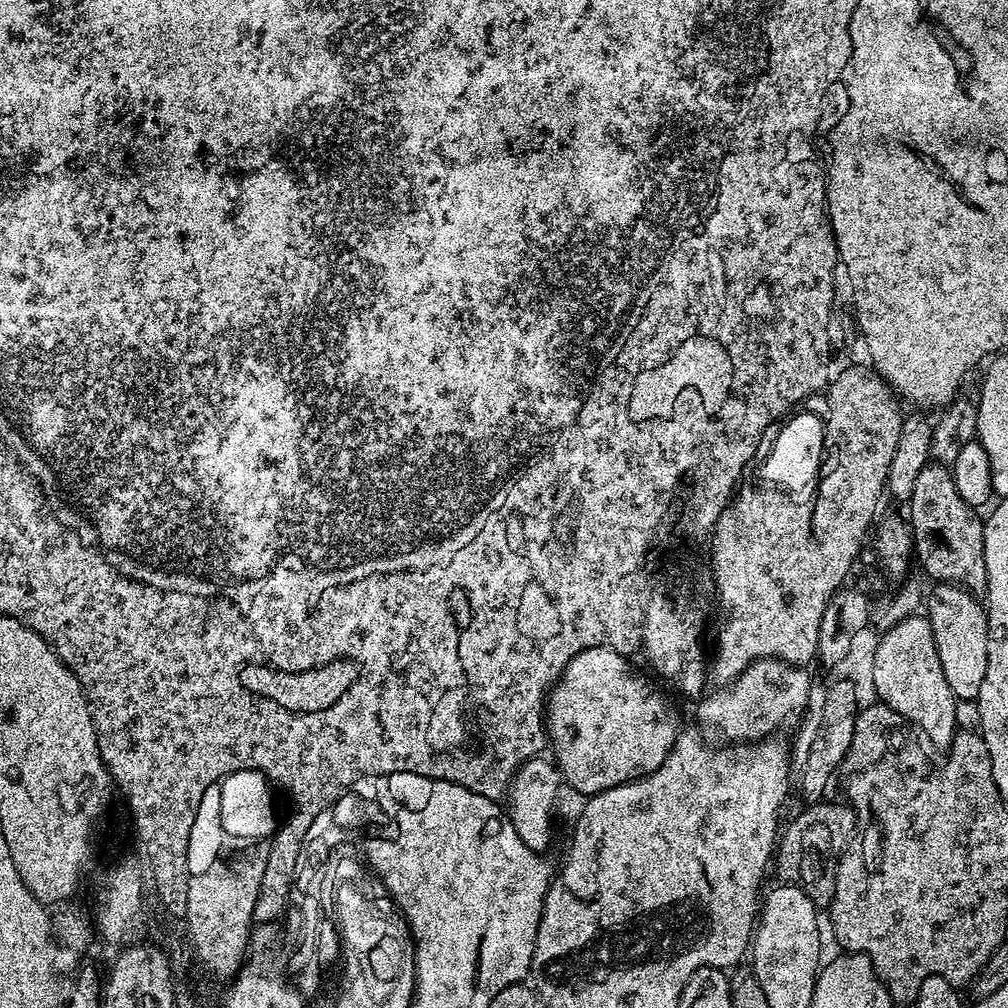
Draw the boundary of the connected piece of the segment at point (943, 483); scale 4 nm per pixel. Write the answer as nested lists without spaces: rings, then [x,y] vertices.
[[[929,462],[915,479],[912,497],[906,501],[906,520],[912,529],[912,543],[914,556],[924,567],[928,576],[933,576],[933,581],[941,584],[956,584],[960,588],[973,594],[984,594],[988,591],[986,578],[986,554],[984,553],[984,520],[975,507],[967,505],[962,500],[954,484],[954,478],[947,467],[944,468],[935,462]]]

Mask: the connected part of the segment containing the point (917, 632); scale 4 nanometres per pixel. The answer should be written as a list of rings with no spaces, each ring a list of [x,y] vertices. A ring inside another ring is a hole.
[[[908,615],[904,620],[891,625],[886,632],[888,633],[883,633],[879,637],[874,654],[874,686],[877,697],[883,703],[889,704],[895,712],[902,714],[902,718],[908,721],[929,745],[932,743],[934,747],[946,750],[952,745],[952,740],[958,731],[955,722],[957,699],[950,686],[946,686],[946,678],[942,674],[942,662],[938,662],[938,646],[934,644],[934,630],[927,615]]]

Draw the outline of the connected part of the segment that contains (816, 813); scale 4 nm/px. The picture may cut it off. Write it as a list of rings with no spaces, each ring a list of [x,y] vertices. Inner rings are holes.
[[[821,802],[805,807],[805,812],[800,812],[792,821],[787,821],[783,829],[782,837],[778,842],[778,849],[774,856],[774,870],[780,874],[780,880],[786,884],[792,884],[795,888],[800,888],[802,894],[812,896],[825,888],[825,893],[831,894],[836,888],[836,868],[840,865],[840,858],[845,848],[850,843],[850,836],[844,833],[844,828],[851,829],[856,819],[856,812],[847,803],[828,804]]]

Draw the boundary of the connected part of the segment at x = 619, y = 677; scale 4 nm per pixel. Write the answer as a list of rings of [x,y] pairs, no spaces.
[[[584,648],[568,663],[566,670],[561,674],[559,680],[552,685],[552,690],[548,694],[546,701],[546,736],[550,741],[550,748],[556,751],[554,763],[563,783],[567,787],[569,784],[574,791],[581,792],[581,797],[584,798],[597,796],[602,790],[610,790],[614,786],[626,784],[630,780],[639,780],[640,777],[649,776],[654,770],[658,770],[658,766],[662,766],[662,762],[666,762],[674,742],[680,737],[682,731],[682,723],[680,724],[680,716],[676,713],[675,706],[642,673],[635,672],[632,669],[631,662],[627,659],[631,660],[623,651],[615,648]]]

